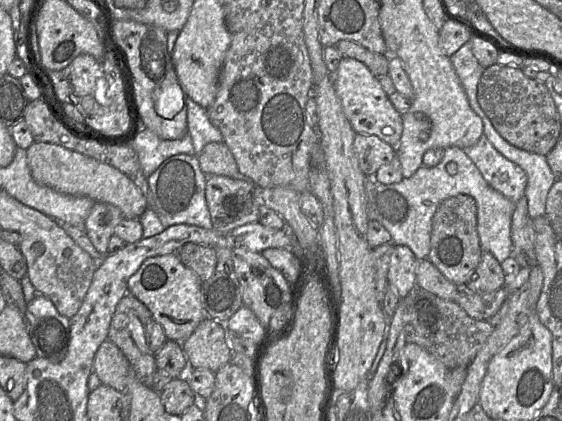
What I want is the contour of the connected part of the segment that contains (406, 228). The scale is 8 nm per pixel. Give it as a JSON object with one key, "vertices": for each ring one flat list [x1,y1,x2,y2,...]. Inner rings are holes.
{"vertices":[[462,148,444,149,441,161,433,166,422,165,410,178,393,184,382,184,373,177,365,180,366,212,369,220,378,221,390,233,394,245,410,248,417,260,428,259,432,218,438,205,459,194,471,196,477,206,477,232,482,252,491,253,501,264,511,256,511,224,516,203,494,190],[455,163,457,173,450,175,447,164]]}

